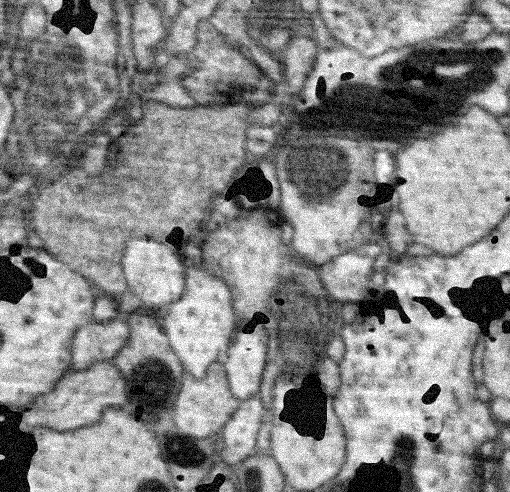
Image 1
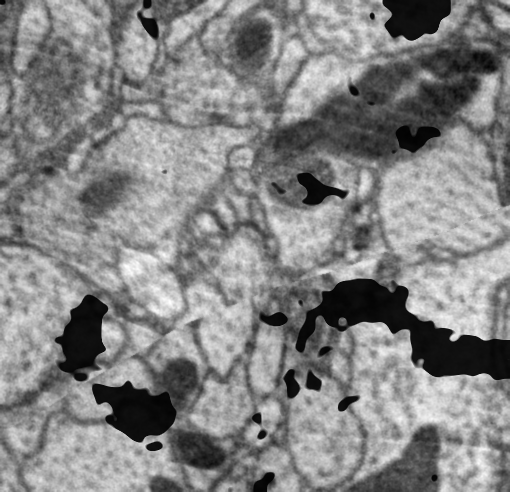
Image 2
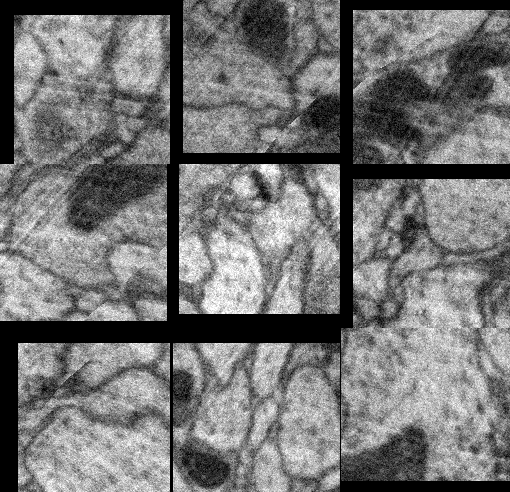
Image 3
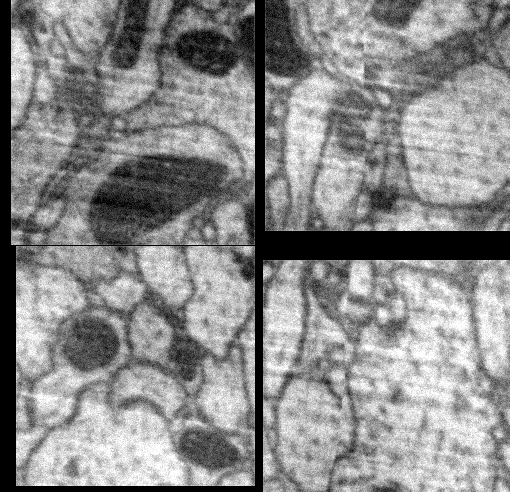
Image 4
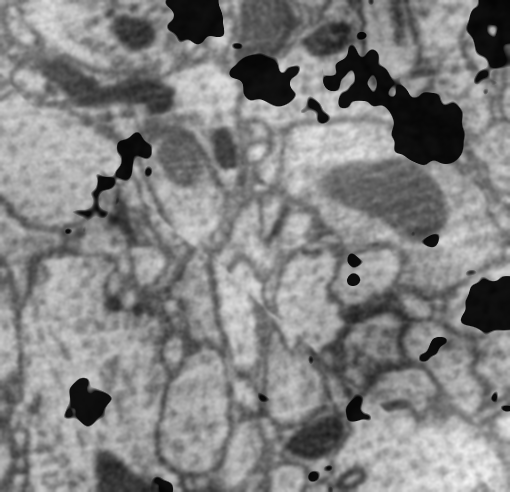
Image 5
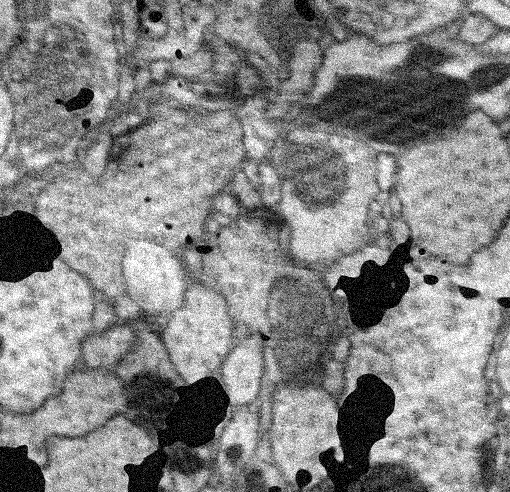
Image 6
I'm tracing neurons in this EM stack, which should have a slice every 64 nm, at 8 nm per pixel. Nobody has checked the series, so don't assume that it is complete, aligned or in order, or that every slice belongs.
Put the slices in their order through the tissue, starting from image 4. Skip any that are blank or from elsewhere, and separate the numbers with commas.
4, 5, 3, 2, 1, 6

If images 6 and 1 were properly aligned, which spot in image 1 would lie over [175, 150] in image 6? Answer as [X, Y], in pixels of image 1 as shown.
[175, 153]

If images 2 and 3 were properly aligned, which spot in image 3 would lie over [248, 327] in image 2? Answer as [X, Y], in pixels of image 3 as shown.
[258, 304]

